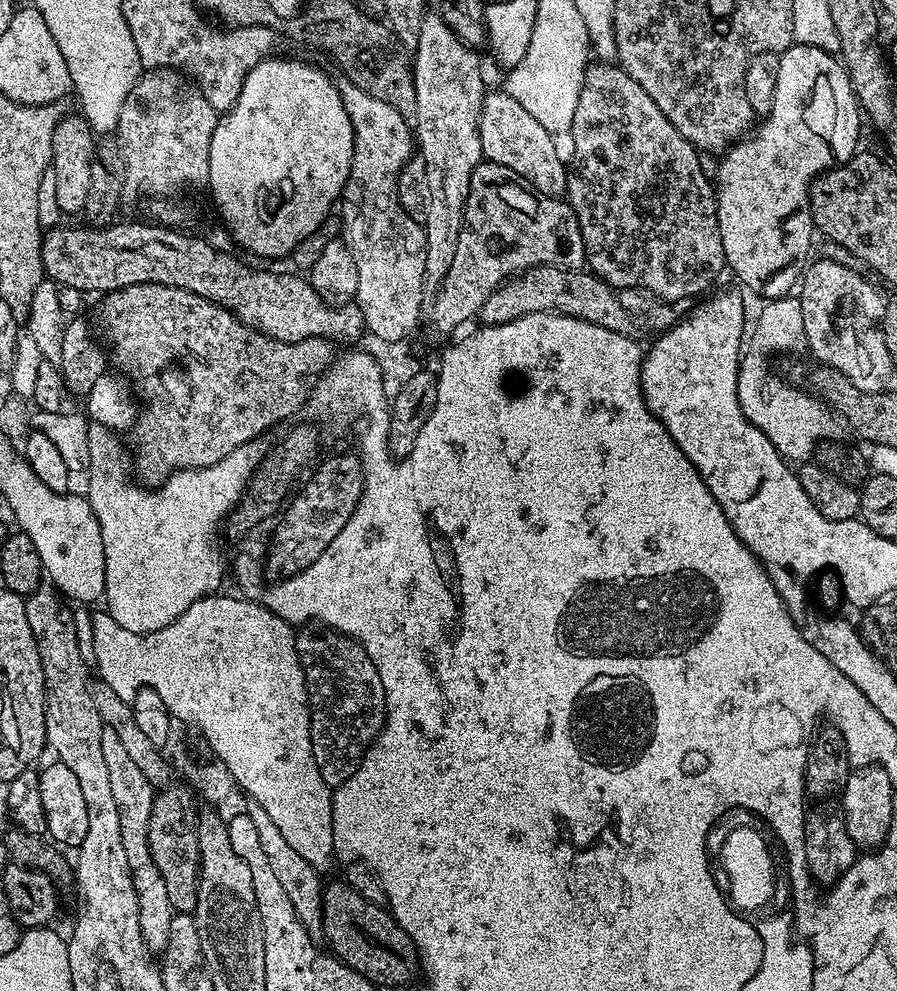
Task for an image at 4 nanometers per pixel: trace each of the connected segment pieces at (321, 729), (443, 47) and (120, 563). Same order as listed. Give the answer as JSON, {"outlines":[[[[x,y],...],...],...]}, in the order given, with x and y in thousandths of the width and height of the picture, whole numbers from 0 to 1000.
{"outlines":[[[[343,638],[338,642],[338,640],[331,641],[330,643],[330,658],[334,661],[334,671],[339,677],[339,694],[343,698],[343,719],[347,720],[346,725],[346,745],[348,746],[348,760],[350,761],[350,769],[355,773],[355,781],[359,781],[359,789],[363,789],[369,796],[373,796],[381,789],[386,789],[386,785],[390,785],[390,781],[395,781],[395,777],[399,777],[399,773],[404,769],[404,765],[410,759],[410,754],[415,752],[415,748],[418,747],[419,742],[423,741],[425,735],[428,733],[428,697],[426,696],[426,684],[421,684],[421,676],[417,672],[417,668],[412,668],[412,664],[408,660],[408,656],[402,650],[398,650],[396,646],[382,641],[382,640],[366,640],[370,642],[360,642],[357,638]]],[[[485,10],[474,15],[457,68],[464,92],[462,145],[466,157],[473,160],[473,190],[477,193],[470,219],[474,236],[473,293],[477,297],[491,292],[506,264],[524,180],[540,156],[533,135],[533,119],[542,88],[535,74],[535,61],[526,52],[530,51],[508,37],[506,30],[497,26]]],[[[99,427],[98,434],[98,452],[99,452],[99,468],[96,475],[98,482],[98,496],[96,495],[96,504],[101,514],[105,515],[106,522],[109,523],[110,533],[114,537],[115,559],[118,561],[118,583],[116,584],[116,607],[119,607],[118,616],[125,626],[130,628],[138,636],[145,639],[171,639],[172,636],[178,636],[182,632],[187,632],[190,628],[196,627],[198,622],[205,619],[215,607],[221,606],[226,601],[242,598],[246,593],[241,587],[247,587],[243,583],[245,576],[245,568],[250,566],[249,560],[245,559],[245,551],[241,543],[244,540],[246,529],[250,527],[250,513],[254,513],[255,509],[262,508],[262,505],[250,505],[250,501],[241,501],[241,492],[236,492],[236,488],[250,488],[250,484],[236,484],[236,473],[227,472],[206,472],[192,477],[186,484],[179,489],[172,491],[145,490],[143,486],[143,472],[145,476],[145,466],[138,460],[136,450],[130,443],[133,442],[126,435],[111,428]]]]}

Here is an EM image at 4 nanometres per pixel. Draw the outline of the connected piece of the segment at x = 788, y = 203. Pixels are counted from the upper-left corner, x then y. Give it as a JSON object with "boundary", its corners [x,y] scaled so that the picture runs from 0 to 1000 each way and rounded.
{"boundary":[[[884,43],[883,47],[868,53],[868,59],[867,83],[863,87],[863,103],[856,116],[846,122],[847,130],[845,125],[842,132],[817,144],[806,154],[804,161],[807,162],[798,178],[796,174],[798,219],[810,269],[814,274],[816,270],[817,276],[836,294],[851,301],[877,299],[889,290],[894,267],[902,261],[901,249],[907,239],[901,189],[914,175],[931,170],[933,165],[942,165],[954,156],[954,144],[959,141],[959,117],[961,121],[961,110],[950,92],[945,70],[929,53]]]}

